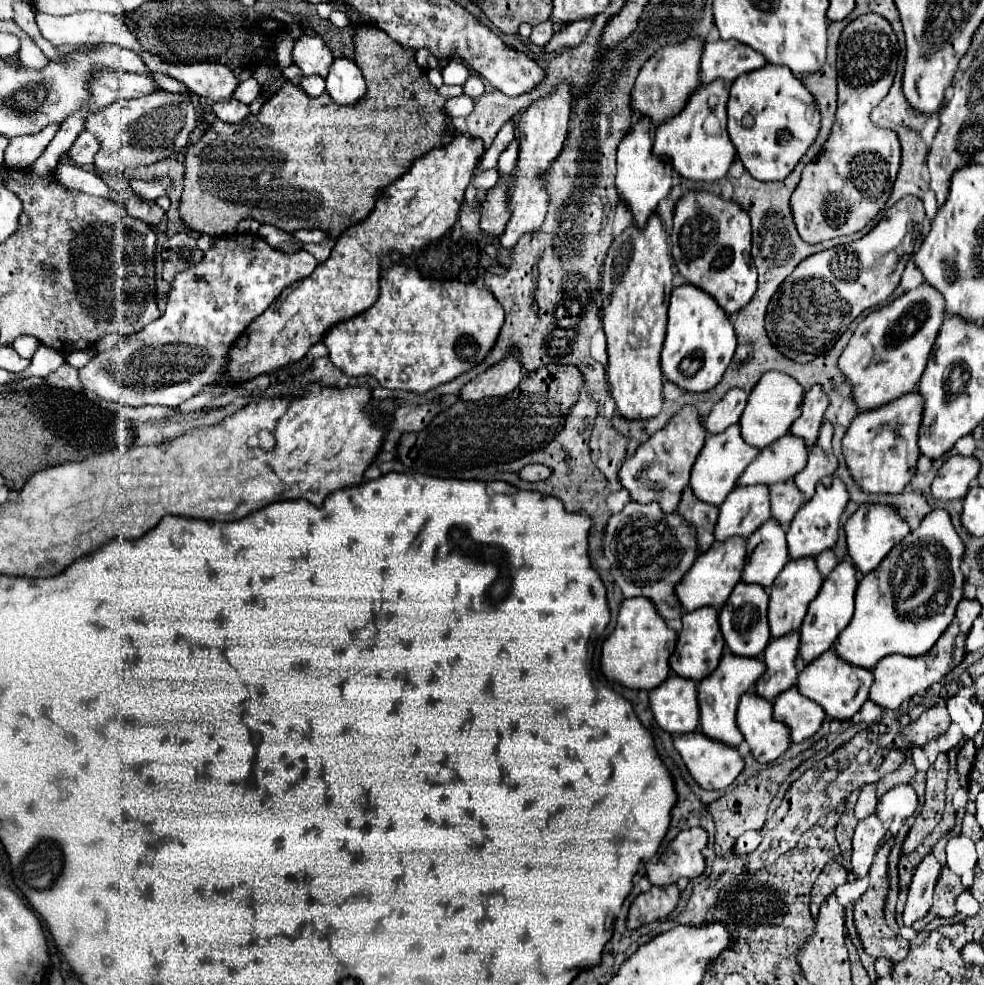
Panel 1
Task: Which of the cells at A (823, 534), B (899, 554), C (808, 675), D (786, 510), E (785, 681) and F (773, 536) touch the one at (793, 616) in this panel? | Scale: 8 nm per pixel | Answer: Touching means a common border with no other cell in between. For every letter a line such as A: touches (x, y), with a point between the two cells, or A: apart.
A: touches (802, 558)
B: apart
C: apart
D: apart
E: touches (785, 635)
F: touches (778, 574)

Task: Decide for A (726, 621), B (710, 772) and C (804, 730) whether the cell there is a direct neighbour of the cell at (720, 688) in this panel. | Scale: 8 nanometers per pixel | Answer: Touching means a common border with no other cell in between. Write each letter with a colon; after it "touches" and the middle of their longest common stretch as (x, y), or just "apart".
A: touches (741, 655)
B: touches (715, 741)
C: apart

